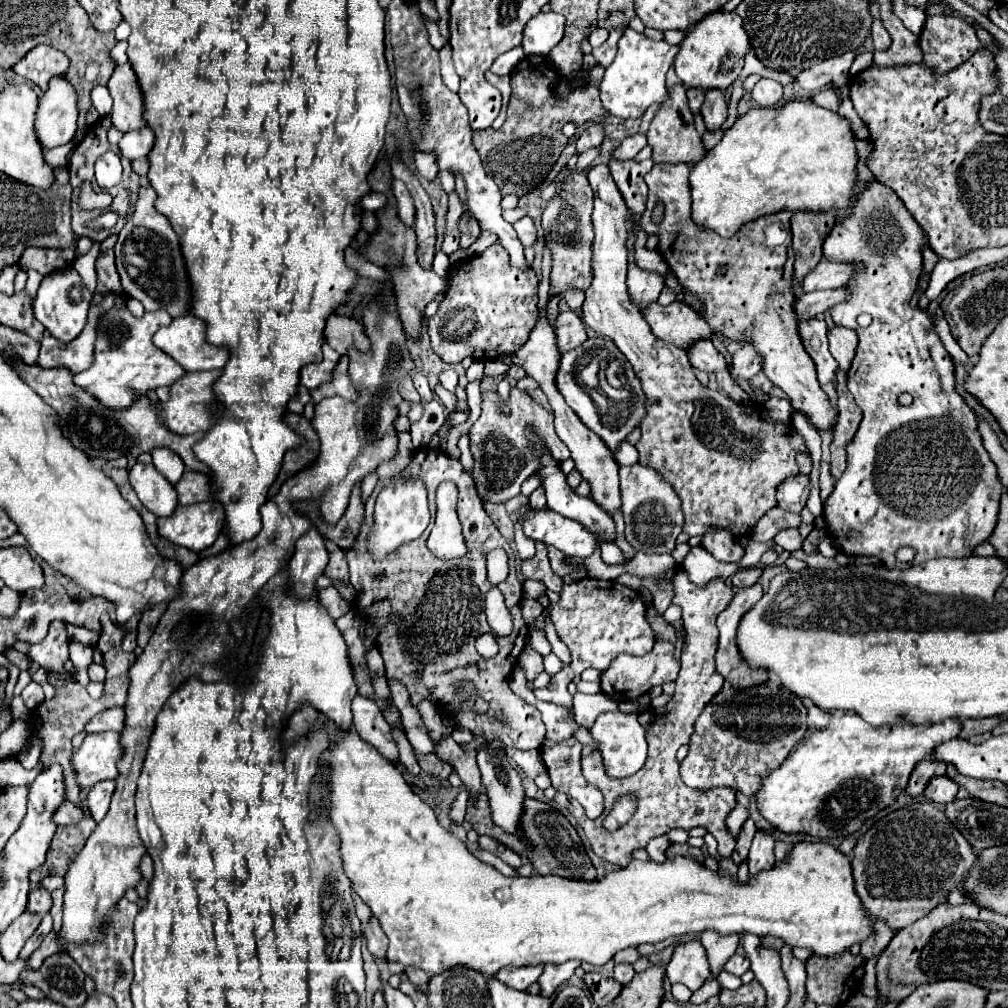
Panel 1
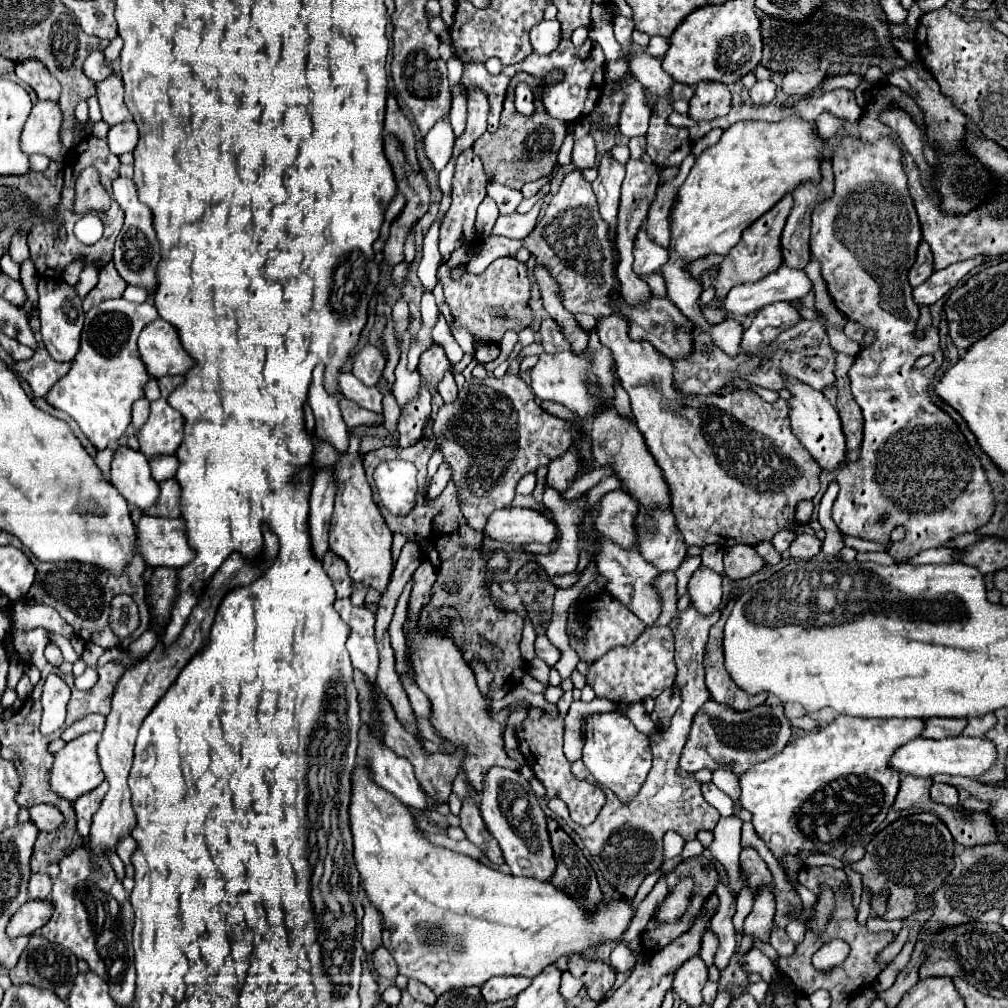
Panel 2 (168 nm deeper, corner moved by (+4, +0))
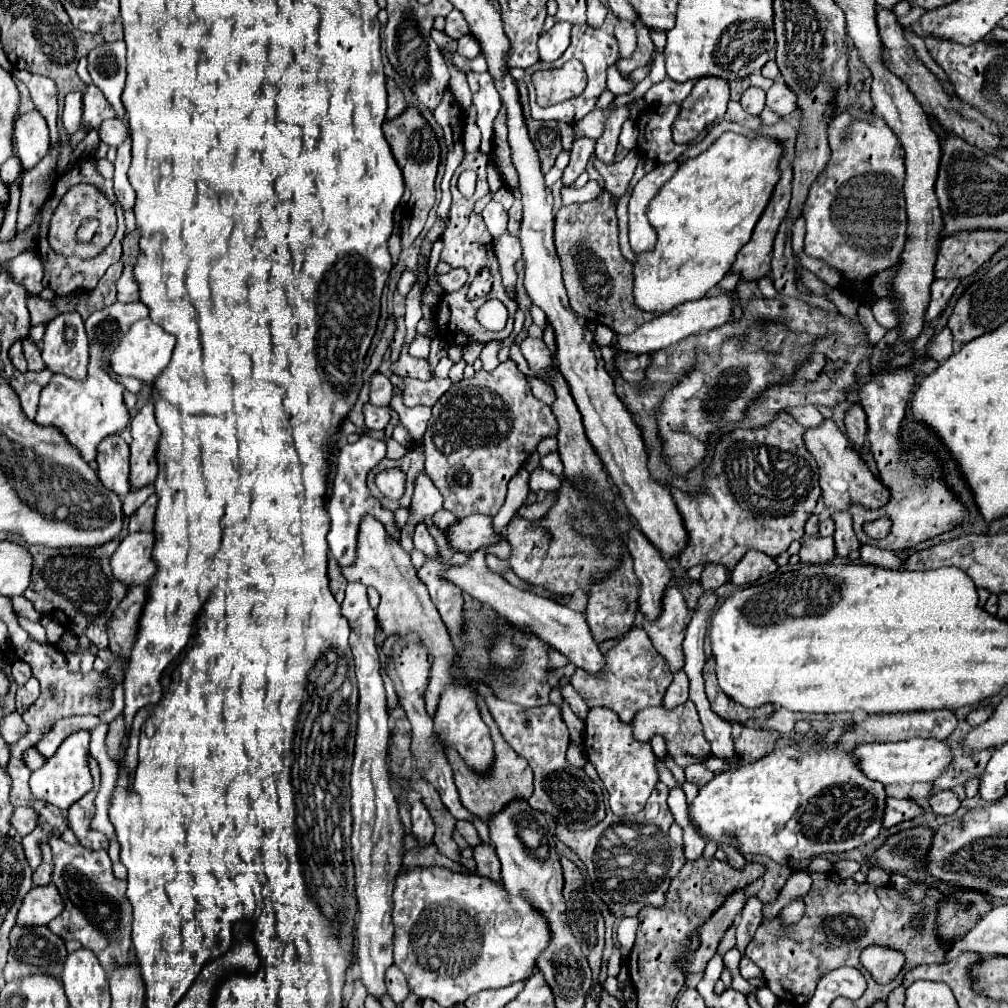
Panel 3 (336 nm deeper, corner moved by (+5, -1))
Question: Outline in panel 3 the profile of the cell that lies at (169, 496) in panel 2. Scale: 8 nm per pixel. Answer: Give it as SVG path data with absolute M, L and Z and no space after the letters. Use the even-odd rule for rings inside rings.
M156 493L146 499L146 503L128 519L130 531L152 531L154 529L154 515L156 515L158 497Z

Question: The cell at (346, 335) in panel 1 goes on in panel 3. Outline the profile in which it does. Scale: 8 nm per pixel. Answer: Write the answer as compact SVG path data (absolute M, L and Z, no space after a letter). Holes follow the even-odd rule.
M380 371L372 373L370 377L370 401L374 405L386 407L392 399L392 383L388 377L384 377Z

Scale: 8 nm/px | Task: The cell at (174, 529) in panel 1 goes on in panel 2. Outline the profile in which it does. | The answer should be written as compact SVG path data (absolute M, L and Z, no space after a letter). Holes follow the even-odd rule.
M141 516L141 520L135 526L137 536L137 550L143 556L145 568L179 568L181 564L187 564L187 560L193 558L193 552L189 552L189 544L185 544L185 524L181 524L181 518L155 518L155 516Z

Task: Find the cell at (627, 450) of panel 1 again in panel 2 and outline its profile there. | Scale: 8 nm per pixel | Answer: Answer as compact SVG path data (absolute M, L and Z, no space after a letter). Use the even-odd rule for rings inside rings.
M600 467L585 473L582 477L578 477L574 483L569 487L567 492L562 495L564 500L571 500L581 494L586 493L593 486L598 484L603 477L611 476L611 468Z

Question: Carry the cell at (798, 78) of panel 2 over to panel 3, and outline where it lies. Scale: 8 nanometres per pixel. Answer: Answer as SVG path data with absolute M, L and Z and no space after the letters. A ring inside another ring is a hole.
M774 83L766 91L766 105L778 115L786 117L796 109L796 93L792 93L784 83Z

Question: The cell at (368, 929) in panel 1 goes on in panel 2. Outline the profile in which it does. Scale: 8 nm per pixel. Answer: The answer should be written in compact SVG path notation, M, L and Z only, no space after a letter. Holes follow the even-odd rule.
M381 946L381 948L373 954L373 964L375 964L379 976L385 976L385 978L389 978L389 980L395 982L395 976L397 976L399 972L397 972L397 964L395 964L395 960L393 960L393 956L389 954L387 948Z

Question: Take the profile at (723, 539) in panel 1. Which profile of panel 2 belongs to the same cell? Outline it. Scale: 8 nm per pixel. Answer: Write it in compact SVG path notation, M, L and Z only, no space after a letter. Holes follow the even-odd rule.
M737 544L735 552L725 552L723 564L725 564L725 576L729 580L749 578L765 566L765 562L755 552L755 548L747 546L747 544Z

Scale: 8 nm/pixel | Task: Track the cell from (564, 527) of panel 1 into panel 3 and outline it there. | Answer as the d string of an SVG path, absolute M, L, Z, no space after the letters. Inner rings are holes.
M470 515L466 519L456 521L448 531L450 543L456 551L472 553L480 547L490 547L500 543L502 533L496 533L492 527L492 517L484 515Z

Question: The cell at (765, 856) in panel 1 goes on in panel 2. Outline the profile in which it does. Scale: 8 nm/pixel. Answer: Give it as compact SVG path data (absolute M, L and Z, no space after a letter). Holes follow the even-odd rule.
M761 890L759 896L755 898L755 902L753 902L753 910L747 916L743 930L747 934L767 942L773 916L775 916L775 898L773 898L773 894L769 890Z

